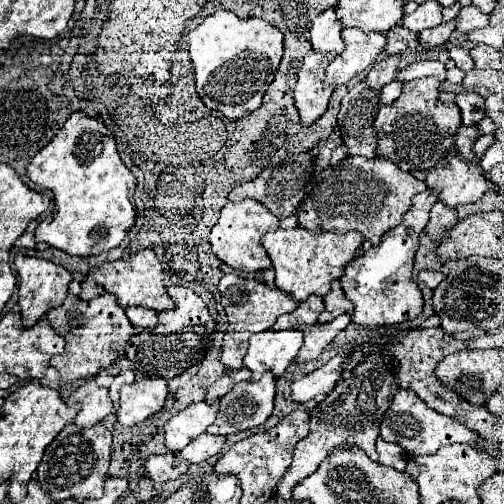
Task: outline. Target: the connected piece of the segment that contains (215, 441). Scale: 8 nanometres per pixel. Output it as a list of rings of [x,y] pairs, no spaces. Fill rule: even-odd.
[[[203,432],[195,440],[191,440],[181,452],[177,452],[177,456],[191,464],[199,464],[211,456],[219,456],[223,444],[225,444],[225,436],[213,436]]]

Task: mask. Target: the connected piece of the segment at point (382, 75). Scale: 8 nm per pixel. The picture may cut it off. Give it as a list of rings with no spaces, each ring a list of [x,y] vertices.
[[[389,56],[381,62],[375,62],[365,78],[365,86],[381,90],[387,82],[393,82],[397,78],[397,66],[399,66],[399,56]]]

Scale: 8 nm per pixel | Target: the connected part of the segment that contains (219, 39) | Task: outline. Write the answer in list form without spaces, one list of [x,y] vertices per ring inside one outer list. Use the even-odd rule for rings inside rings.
[[[215,10],[188,35],[191,58],[201,58],[203,64],[225,64],[225,70],[245,70],[239,72],[237,86],[233,94],[227,94],[227,118],[243,118],[259,108],[267,84],[273,80],[273,72],[283,56],[283,34],[279,28],[271,26],[263,18],[241,20],[233,10]]]

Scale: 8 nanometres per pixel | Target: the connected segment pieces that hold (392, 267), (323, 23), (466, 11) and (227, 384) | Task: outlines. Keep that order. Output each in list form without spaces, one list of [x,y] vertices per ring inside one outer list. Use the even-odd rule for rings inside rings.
[[[425,190],[425,192],[417,194],[413,198],[411,210],[403,216],[403,222],[395,230],[389,230],[381,238],[379,246],[369,248],[363,256],[359,256],[359,258],[355,258],[355,260],[351,260],[347,264],[345,274],[341,276],[339,282],[341,282],[341,288],[345,290],[347,300],[355,304],[353,312],[351,312],[351,320],[355,324],[361,324],[361,326],[391,326],[391,324],[401,324],[401,322],[413,320],[413,318],[417,318],[421,314],[421,310],[423,310],[423,298],[421,298],[421,290],[417,288],[417,284],[411,278],[411,272],[413,272],[415,252],[419,248],[419,234],[425,228],[425,224],[429,220],[429,210],[431,210],[431,206],[435,202],[437,202],[437,190]]]
[[[335,8],[323,10],[311,26],[311,44],[319,52],[337,52],[343,50],[343,38],[341,38],[341,26],[339,18],[335,14]]]
[[[467,6],[467,8],[461,8],[459,14],[457,14],[457,30],[463,32],[463,34],[469,34],[471,30],[477,30],[477,28],[483,28],[489,24],[489,16],[479,12],[475,6]]]
[[[225,373],[213,385],[208,388],[205,402],[211,404],[214,400],[222,398],[227,392],[232,390],[234,381]]]

